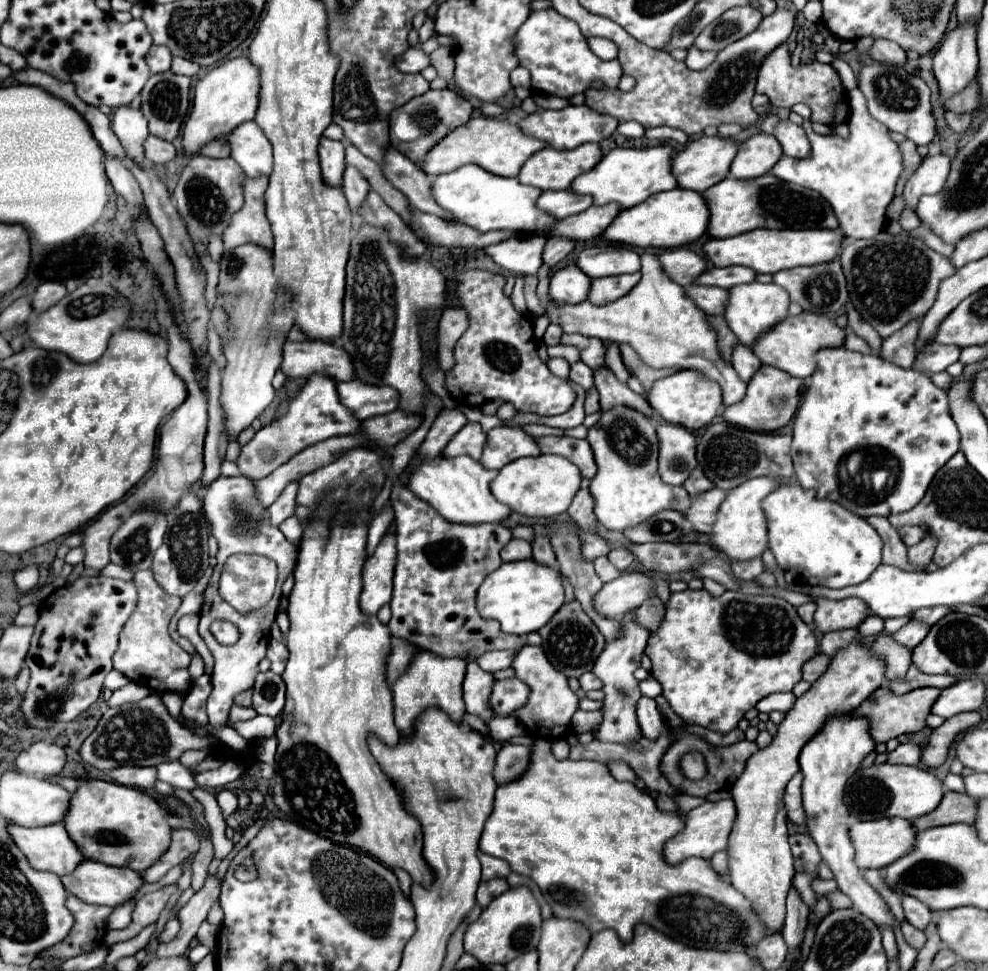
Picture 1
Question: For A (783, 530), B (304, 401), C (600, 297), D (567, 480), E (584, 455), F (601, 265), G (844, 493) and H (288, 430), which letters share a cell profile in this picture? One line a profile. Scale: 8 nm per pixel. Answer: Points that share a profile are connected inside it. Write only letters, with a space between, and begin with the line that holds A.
A
B H
C
D
E
F
G

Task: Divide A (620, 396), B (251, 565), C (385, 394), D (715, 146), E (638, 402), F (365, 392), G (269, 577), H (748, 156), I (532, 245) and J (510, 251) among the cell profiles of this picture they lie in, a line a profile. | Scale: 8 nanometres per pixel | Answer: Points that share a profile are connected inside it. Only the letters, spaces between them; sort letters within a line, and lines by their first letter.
A E
B G
C F
D
H
I J

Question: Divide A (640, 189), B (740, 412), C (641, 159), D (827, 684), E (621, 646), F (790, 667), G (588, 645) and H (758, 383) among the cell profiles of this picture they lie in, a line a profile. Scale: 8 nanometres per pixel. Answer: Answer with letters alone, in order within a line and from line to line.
A C
B H
D
E
F
G

